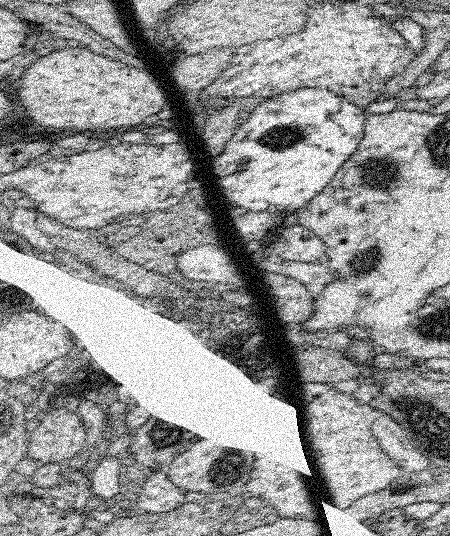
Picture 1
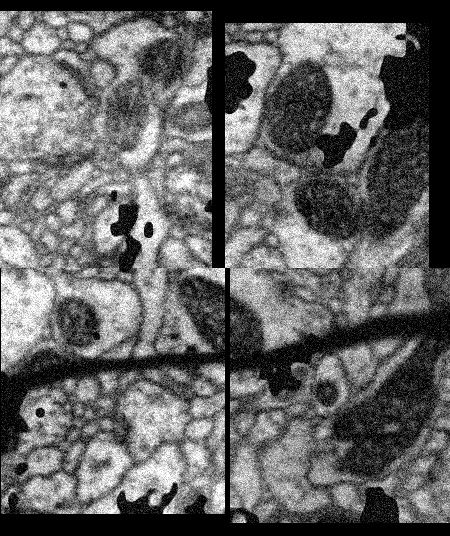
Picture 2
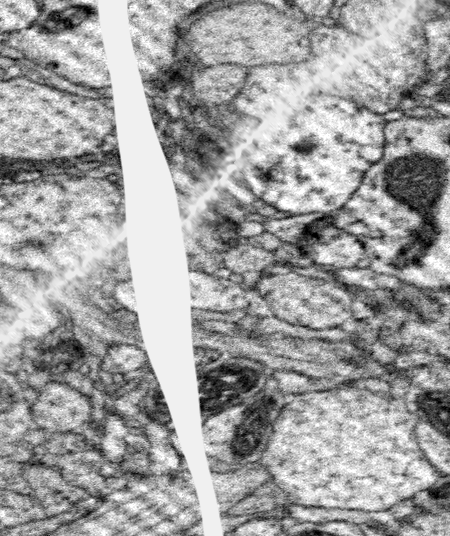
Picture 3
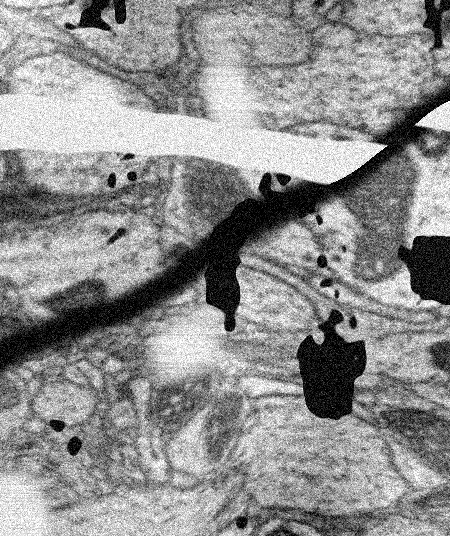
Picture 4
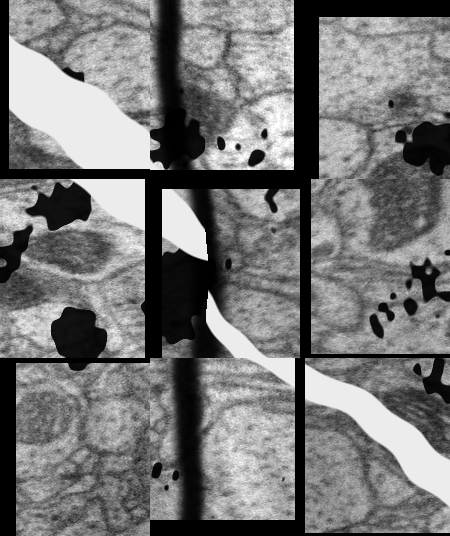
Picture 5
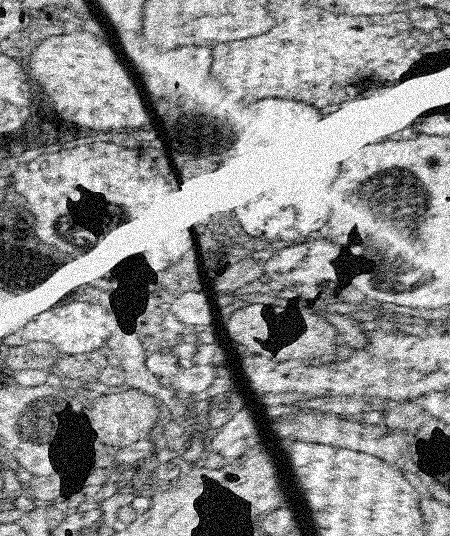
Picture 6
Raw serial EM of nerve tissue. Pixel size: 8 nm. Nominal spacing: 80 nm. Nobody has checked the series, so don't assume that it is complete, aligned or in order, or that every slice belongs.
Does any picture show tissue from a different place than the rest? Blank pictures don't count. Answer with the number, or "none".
2

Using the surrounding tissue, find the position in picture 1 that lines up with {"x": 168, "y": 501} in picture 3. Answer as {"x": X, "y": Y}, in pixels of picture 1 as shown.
{"x": 159, "y": 532}

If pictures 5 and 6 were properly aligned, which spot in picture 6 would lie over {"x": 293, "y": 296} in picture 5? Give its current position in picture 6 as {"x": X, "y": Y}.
{"x": 319, "y": 317}

